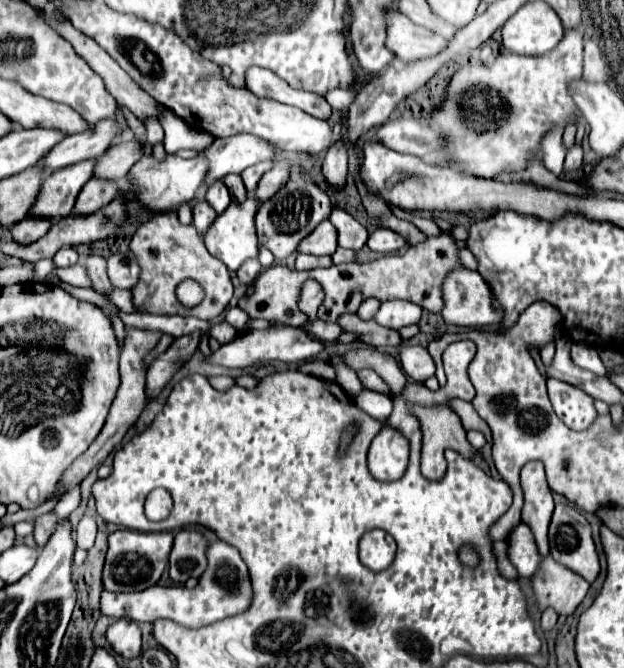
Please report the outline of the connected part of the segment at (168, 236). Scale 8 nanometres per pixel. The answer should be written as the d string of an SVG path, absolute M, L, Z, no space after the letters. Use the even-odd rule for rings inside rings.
M161 213L145 221L131 239L131 251L135 253L141 267L139 283L131 289L137 307L149 309L149 313L153 311L155 315L193 315L207 321L219 319L227 309L233 297L233 283L227 267L207 251L195 227L181 225L175 213ZM185 279L197 281L205 291L203 301L195 307L185 307L177 301L175 289Z

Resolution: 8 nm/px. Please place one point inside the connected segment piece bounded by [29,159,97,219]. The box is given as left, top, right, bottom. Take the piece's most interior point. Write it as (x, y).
(58, 194)

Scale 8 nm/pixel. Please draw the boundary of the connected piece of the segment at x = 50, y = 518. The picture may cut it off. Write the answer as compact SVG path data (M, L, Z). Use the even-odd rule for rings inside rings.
M49 511L35 519L35 541L39 547L43 547L49 541L49 537L55 533L59 523L61 523L61 519L57 517L55 511Z

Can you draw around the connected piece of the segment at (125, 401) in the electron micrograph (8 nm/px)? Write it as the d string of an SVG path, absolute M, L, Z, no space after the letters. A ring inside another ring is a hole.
M133 329L127 333L125 337L125 343L123 343L123 349L121 349L121 359L119 359L119 371L121 371L121 385L119 385L119 391L117 391L117 397L111 405L111 411L107 415L107 421L101 429L101 433L97 435L97 439L89 445L89 449L63 473L61 477L61 483L57 487L57 491L61 487L75 487L79 485L87 475L89 471L93 471L95 467L99 467L99 463L103 463L109 453L115 449L115 445L121 443L121 439L125 437L127 429L137 421L137 417L141 415L143 411L143 405L145 405L145 371L143 371L143 357L147 355L147 351L151 351L157 341L159 341L161 333L159 331L141 331L141 329Z

